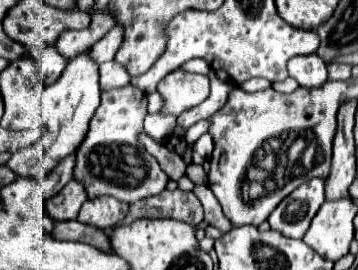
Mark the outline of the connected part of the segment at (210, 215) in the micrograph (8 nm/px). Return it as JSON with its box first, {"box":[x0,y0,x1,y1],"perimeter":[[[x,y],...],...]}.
{"box":[194,184,232,233],"perimeter":[[[196,184],[194,194],[198,196],[198,200],[204,206],[204,222],[210,224],[210,226],[216,226],[222,233],[228,232],[232,228],[232,224],[222,214],[222,208],[220,208],[216,196],[212,194],[212,190],[206,184]]]}

